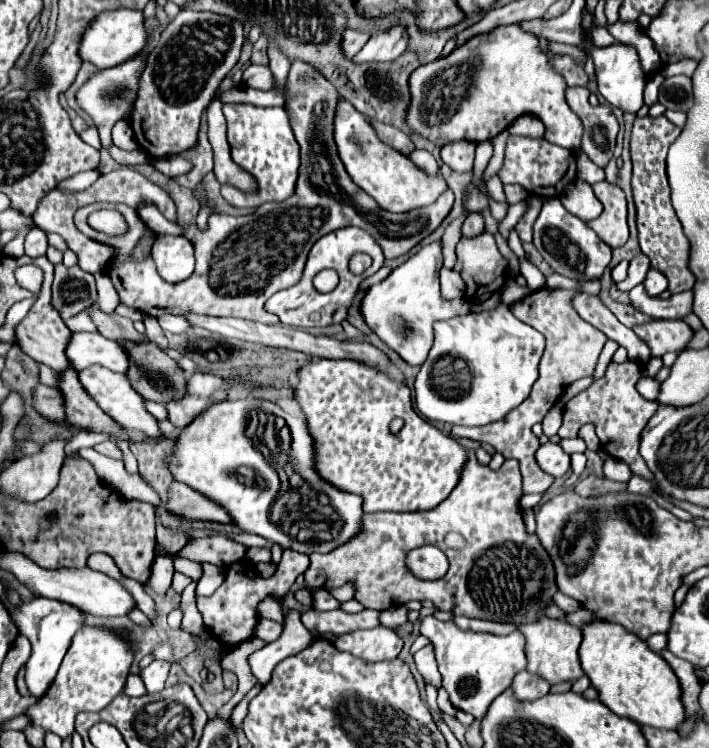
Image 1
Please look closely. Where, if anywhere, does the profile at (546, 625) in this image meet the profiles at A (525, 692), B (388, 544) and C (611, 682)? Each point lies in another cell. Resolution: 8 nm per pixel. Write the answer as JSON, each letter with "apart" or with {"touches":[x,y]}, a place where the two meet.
{"A":{"touches":[539,676]},"B":{"touches":[531,622]},"C":{"touches":[578,652]}}

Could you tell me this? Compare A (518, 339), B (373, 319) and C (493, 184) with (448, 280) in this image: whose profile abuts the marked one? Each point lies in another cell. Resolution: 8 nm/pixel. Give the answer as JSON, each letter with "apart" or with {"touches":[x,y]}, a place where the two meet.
{"A":"apart","B":{"touches":[440,288]},"C":"apart"}

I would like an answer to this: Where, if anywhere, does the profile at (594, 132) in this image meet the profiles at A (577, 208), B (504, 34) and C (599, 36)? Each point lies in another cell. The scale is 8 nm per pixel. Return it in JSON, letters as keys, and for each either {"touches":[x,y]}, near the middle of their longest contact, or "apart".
{"A":"apart","B":{"touches":[577,116]},"C":"apart"}

